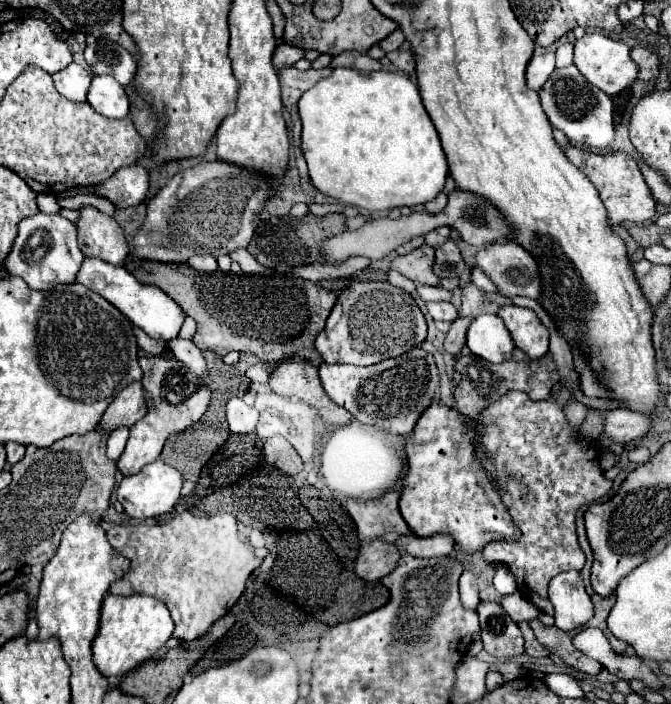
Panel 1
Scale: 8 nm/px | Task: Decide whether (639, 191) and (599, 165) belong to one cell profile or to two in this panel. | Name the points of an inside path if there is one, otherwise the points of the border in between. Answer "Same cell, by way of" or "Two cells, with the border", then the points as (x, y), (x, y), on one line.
Same cell, by way of (619, 182)

